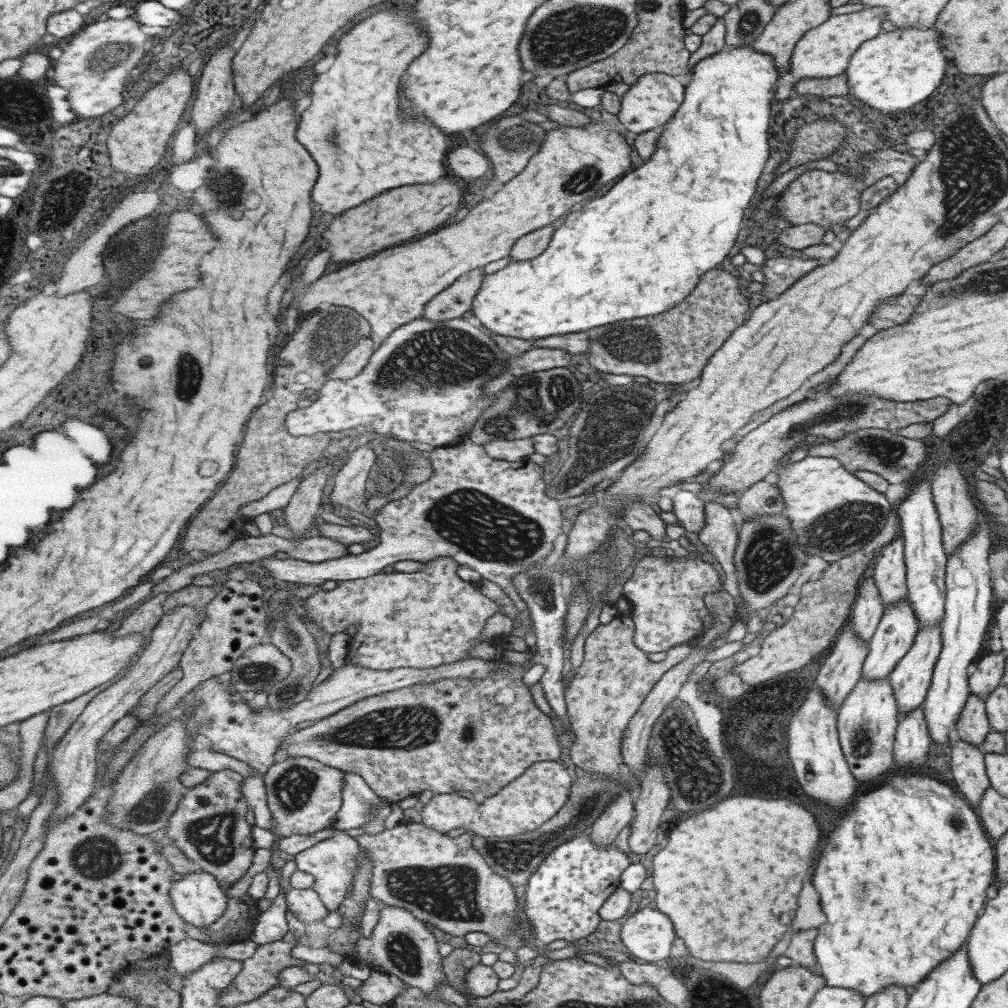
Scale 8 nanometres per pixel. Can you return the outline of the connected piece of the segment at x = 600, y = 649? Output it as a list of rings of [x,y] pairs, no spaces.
[[[623,614],[613,617],[607,624],[599,623],[585,638],[583,661],[564,691],[566,715],[570,728],[575,735],[569,749],[571,762],[587,773],[595,772],[606,780],[613,779],[615,782],[620,775],[617,768],[622,763],[620,740],[629,719],[637,712],[641,701],[646,697],[651,687],[661,678],[661,675],[665,674],[675,663],[681,662],[686,656],[689,656],[693,649],[691,646],[680,644],[674,646],[662,661],[649,661],[646,653],[633,644],[633,625],[629,616]]]

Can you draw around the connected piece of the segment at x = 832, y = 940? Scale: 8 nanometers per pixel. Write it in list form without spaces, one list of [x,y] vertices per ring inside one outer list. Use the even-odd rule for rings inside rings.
[[[924,767],[919,771],[895,771],[894,769],[889,770],[885,773],[885,776],[882,778],[881,782],[878,782],[875,786],[869,788],[861,788],[859,786],[859,791],[857,791],[853,795],[853,800],[850,802],[850,805],[841,812],[841,814],[837,814],[835,816],[835,820],[837,820],[837,824],[833,826],[833,830],[829,832],[829,836],[821,842],[821,848],[823,850],[819,850],[819,856],[817,856],[817,860],[815,860],[815,868],[813,868],[813,886],[815,886],[815,890],[817,890],[817,894],[819,894],[819,906],[821,906],[821,912],[823,912],[823,916],[825,916],[825,922],[817,928],[817,936],[815,936],[815,942],[813,942],[813,955],[815,956],[815,962],[817,962],[817,966],[819,969],[819,975],[821,975],[825,979],[824,986],[832,986],[831,988],[845,988],[845,990],[853,990],[853,992],[859,992],[859,996],[863,996],[864,999],[869,998],[869,996],[873,996],[873,994],[879,994],[881,990],[885,990],[887,985],[899,985],[899,988],[903,988],[905,992],[909,992],[914,986],[921,982],[921,979],[929,972],[933,972],[943,960],[947,960],[953,952],[957,952],[959,950],[959,946],[963,946],[966,942],[966,938],[970,932],[970,929],[973,927],[973,923],[975,919],[981,913],[984,902],[987,900],[986,898],[986,888],[991,884],[991,880],[993,880],[993,868],[994,868],[994,851],[992,842],[987,836],[984,828],[981,826],[979,818],[976,812],[973,812],[973,808],[965,802],[964,798],[959,795],[957,790],[951,788],[951,786],[947,785],[939,781],[936,778],[936,774],[928,771]]]

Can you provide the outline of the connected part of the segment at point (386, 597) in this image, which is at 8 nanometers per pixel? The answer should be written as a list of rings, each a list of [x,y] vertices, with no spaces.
[[[447,555],[424,562],[424,567],[416,572],[381,572],[367,578],[338,581],[333,590],[321,590],[305,602],[307,618],[313,618],[313,622],[330,635],[345,633],[351,624],[356,624],[357,632],[349,643],[347,661],[363,668],[376,671],[400,668],[432,669],[462,661],[469,654],[469,650],[478,644],[473,640],[483,634],[487,620],[499,614],[501,609],[493,600],[479,592],[477,584],[465,582],[457,574],[459,565],[454,558]]]

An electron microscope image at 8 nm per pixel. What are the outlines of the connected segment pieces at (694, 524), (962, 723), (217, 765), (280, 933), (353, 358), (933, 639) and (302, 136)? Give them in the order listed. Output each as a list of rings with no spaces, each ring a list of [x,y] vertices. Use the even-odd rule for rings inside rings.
[[[677,490],[672,497],[668,498],[668,501],[671,502],[671,513],[685,531],[697,534],[698,530],[703,528],[704,503],[698,495]]]
[[[969,693],[956,723],[957,736],[960,740],[978,748],[990,730],[983,698]]]
[[[201,750],[193,751],[186,758],[189,766],[192,768],[206,768],[211,772],[220,770],[235,770],[244,777],[254,777],[256,770],[246,762],[241,762],[239,758],[233,758],[227,754],[221,754],[217,751]]]
[[[281,891],[272,905],[255,918],[251,941],[261,946],[285,938],[285,934],[289,932],[289,922],[285,920],[287,909],[287,894]]]
[[[372,338],[360,340],[345,353],[345,358],[330,370],[327,374],[329,380],[357,376],[368,365],[375,351],[375,341]]]
[[[940,624],[933,625],[932,627],[923,627],[916,631],[908,652],[889,672],[887,676],[888,681],[898,704],[898,720],[914,708],[917,708],[924,701],[926,690],[929,688],[932,679],[932,670],[940,650]]]
[[[395,8],[385,10],[385,14],[377,12],[343,35],[343,40],[339,42],[339,53],[334,62],[330,62],[329,72],[318,75],[312,83],[315,85],[315,95],[307,110],[300,115],[297,140],[305,142],[305,146],[313,150],[313,158],[317,158],[319,178],[313,190],[313,202],[321,208],[321,212],[337,216],[387,190],[409,184],[429,184],[445,176],[445,158],[449,146],[453,146],[453,138],[429,122],[403,122],[399,116],[401,108],[397,98],[401,76],[407,72],[407,66],[427,48],[427,38],[419,32],[417,22],[410,14],[401,16]]]

